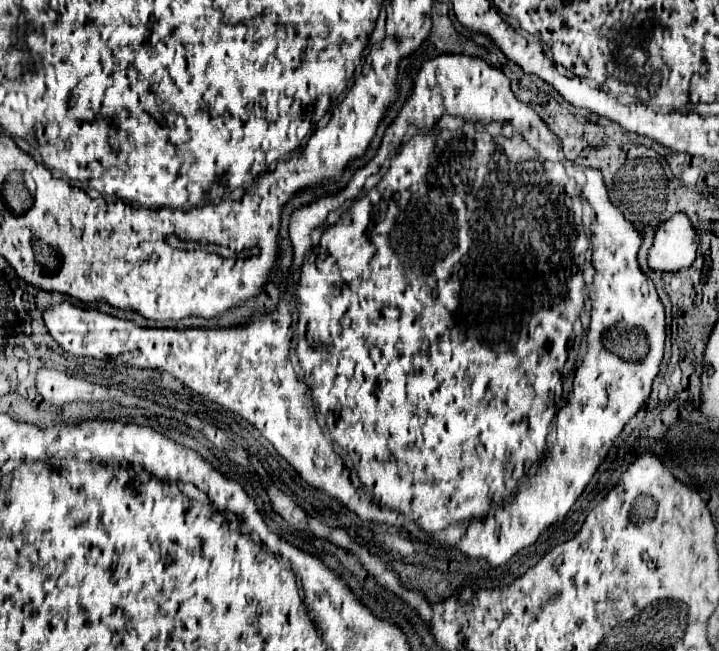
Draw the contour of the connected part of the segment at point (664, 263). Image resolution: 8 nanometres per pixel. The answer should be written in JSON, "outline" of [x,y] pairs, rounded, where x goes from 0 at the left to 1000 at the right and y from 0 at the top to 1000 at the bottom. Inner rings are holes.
{"outline":[[[940,327],[915,349],[901,389],[901,407],[915,416],[957,413],[968,398],[968,382],[971,361],[965,346],[951,327]]]}

